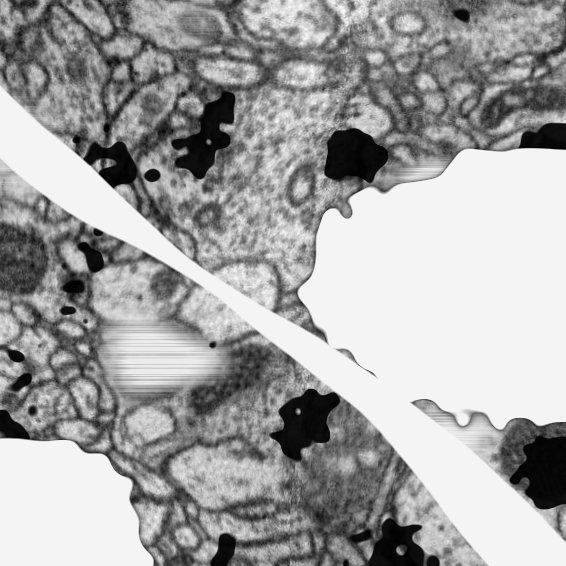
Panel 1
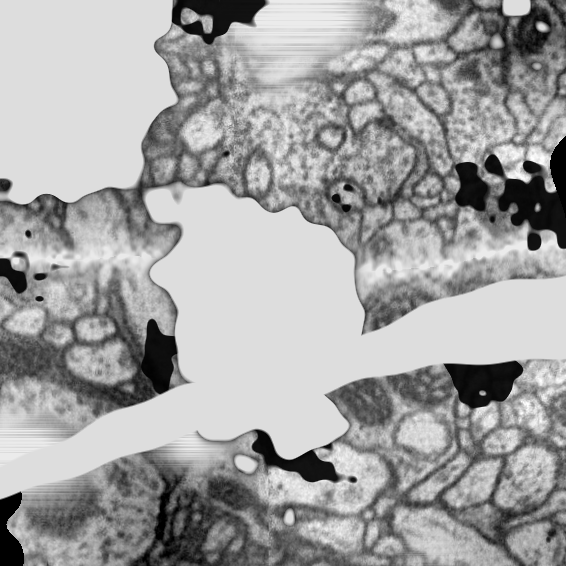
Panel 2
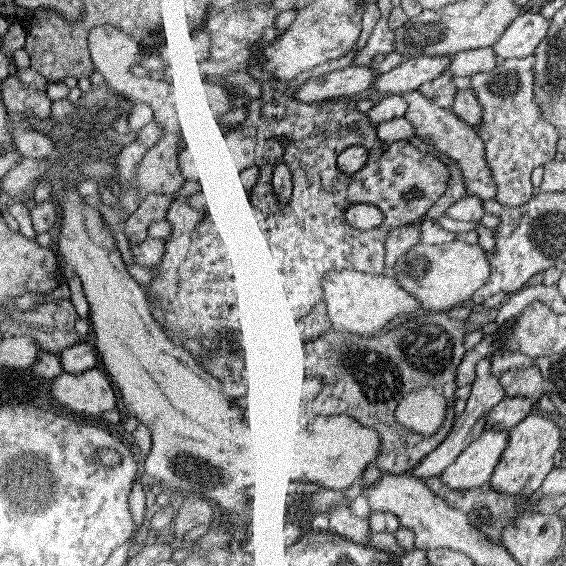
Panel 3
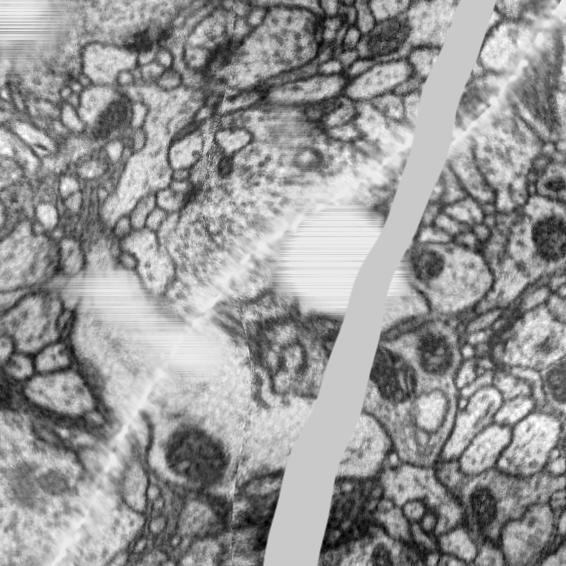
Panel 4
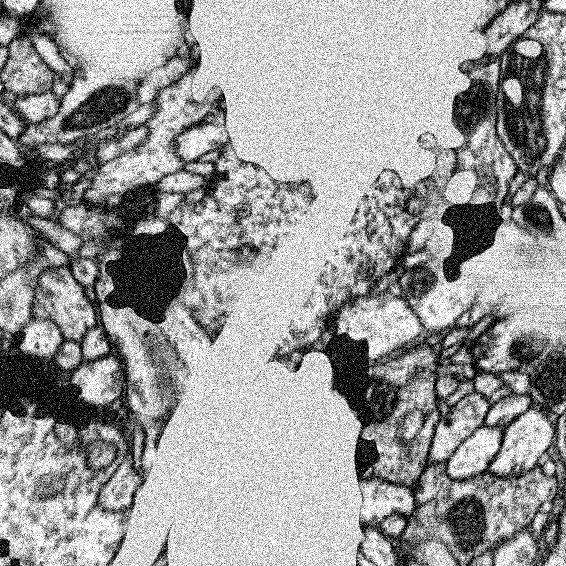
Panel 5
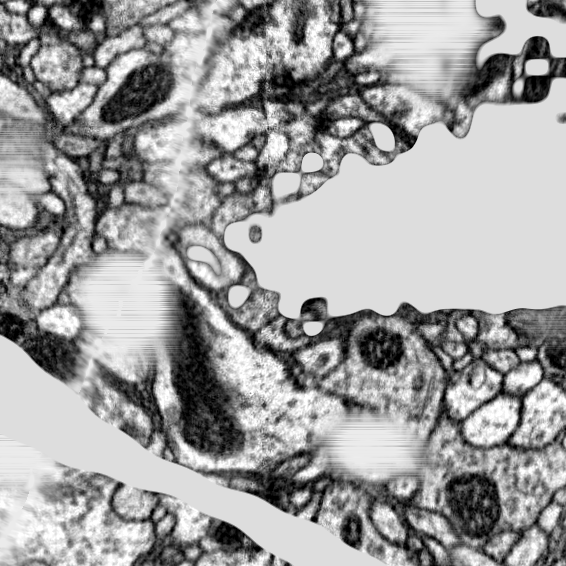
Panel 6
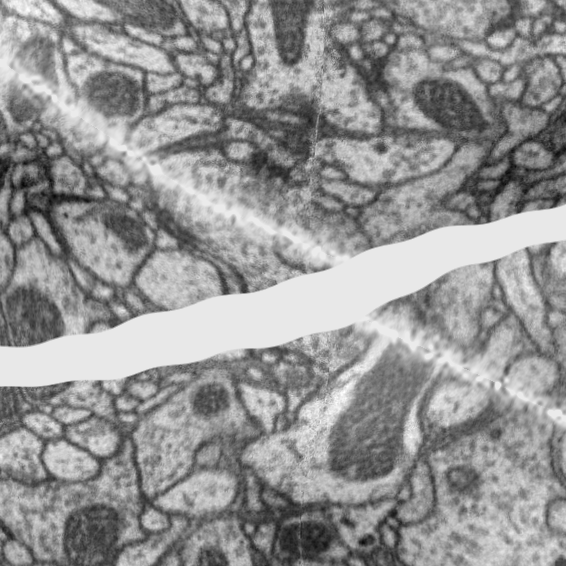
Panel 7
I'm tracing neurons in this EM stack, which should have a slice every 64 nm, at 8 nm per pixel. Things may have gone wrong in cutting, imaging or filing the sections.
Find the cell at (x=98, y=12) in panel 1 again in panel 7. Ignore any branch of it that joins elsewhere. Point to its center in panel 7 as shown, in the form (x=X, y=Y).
(x=27, y=1)

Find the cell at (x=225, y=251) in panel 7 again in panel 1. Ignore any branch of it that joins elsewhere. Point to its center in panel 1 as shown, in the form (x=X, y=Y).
(x=254, y=148)

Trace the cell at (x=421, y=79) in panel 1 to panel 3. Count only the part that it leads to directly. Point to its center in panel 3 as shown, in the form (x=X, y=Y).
(x=149, y=136)

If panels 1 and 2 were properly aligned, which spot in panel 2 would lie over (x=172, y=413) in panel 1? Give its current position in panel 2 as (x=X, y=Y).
(x=400, y=420)

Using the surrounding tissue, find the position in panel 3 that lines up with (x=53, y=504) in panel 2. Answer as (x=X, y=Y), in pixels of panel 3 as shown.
(x=26, y=494)

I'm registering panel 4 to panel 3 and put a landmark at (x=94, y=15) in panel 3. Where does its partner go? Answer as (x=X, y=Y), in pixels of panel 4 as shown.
(x=84, y=30)

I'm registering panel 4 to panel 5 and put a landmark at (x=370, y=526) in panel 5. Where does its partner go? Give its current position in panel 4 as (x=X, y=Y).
(x=396, y=508)

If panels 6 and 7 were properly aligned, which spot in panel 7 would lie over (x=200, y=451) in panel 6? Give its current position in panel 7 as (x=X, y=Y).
(x=368, y=482)

